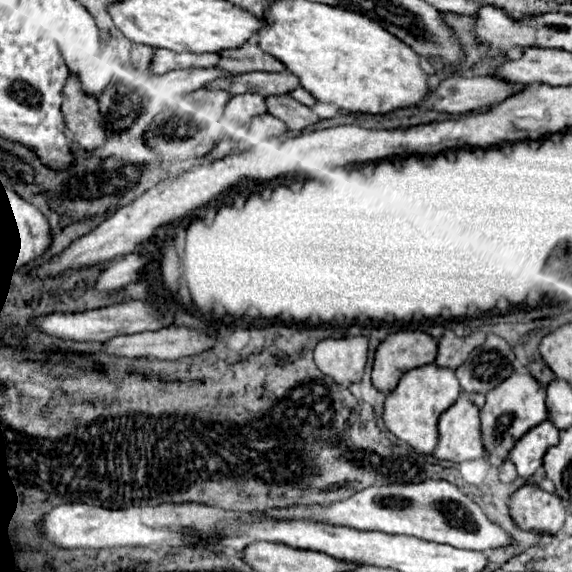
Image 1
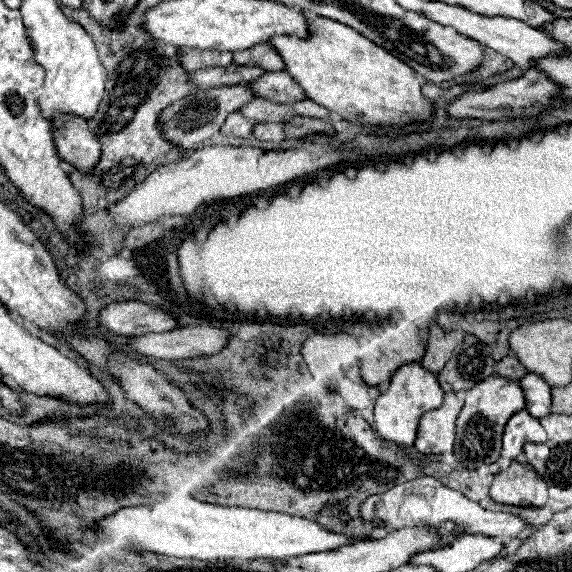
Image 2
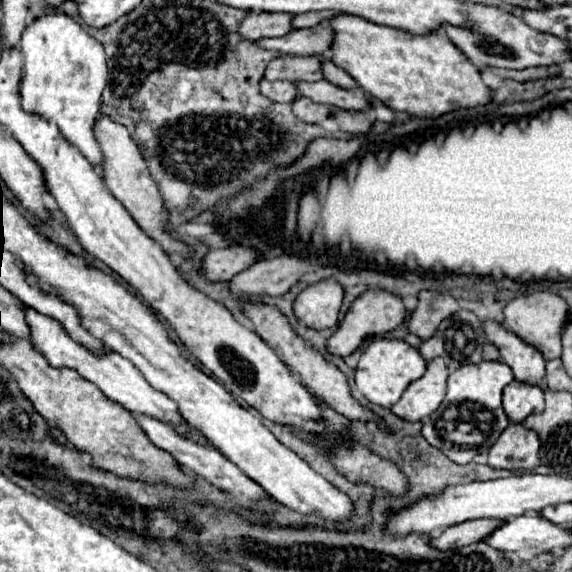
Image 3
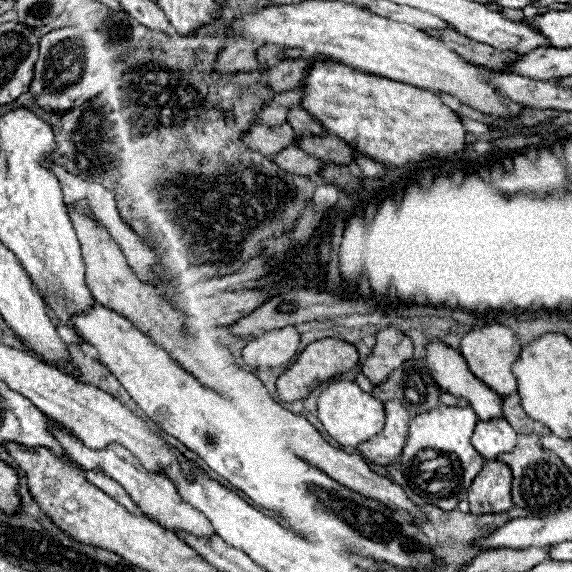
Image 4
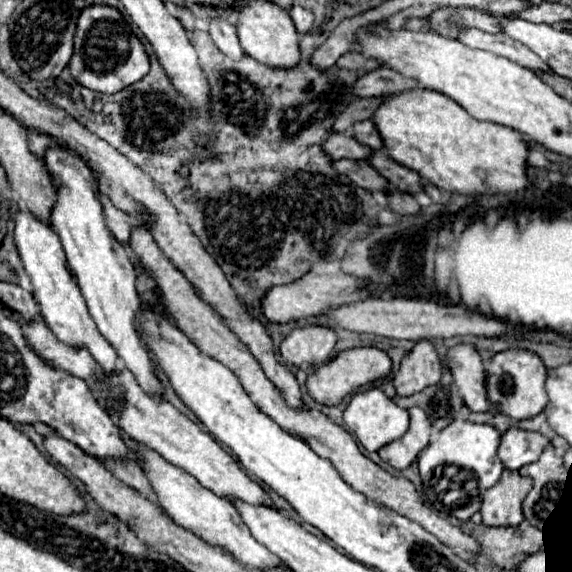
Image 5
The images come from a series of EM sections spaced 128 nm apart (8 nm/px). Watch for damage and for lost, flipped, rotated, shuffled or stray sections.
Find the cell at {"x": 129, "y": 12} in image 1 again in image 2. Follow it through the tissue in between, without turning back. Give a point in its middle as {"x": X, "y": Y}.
{"x": 225, "y": 22}

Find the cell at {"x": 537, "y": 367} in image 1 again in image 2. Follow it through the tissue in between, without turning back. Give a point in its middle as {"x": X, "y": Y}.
{"x": 509, "y": 369}

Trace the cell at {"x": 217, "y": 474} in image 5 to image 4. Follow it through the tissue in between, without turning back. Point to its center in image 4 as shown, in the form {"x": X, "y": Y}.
{"x": 98, "y": 419}

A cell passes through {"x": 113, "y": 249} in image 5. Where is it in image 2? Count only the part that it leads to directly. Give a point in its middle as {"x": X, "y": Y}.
{"x": 73, "y": 84}

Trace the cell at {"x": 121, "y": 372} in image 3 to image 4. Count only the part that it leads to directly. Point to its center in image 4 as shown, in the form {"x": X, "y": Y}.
{"x": 159, "y": 499}

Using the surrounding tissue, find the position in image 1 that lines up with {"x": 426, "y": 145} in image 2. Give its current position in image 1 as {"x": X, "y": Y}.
{"x": 443, "y": 145}

